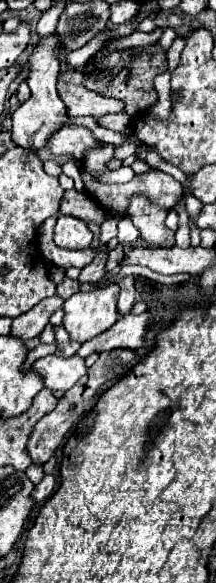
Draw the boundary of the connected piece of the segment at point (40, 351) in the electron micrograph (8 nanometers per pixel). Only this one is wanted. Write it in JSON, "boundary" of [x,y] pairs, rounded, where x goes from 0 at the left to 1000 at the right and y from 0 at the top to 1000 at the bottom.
{"boundary":[[[185,588],[171,595],[144,600],[130,605],[130,614],[120,614],[120,621],[111,623],[106,635],[130,635],[176,614],[250,607],[259,600],[259,588],[245,590],[204,590]]]}

